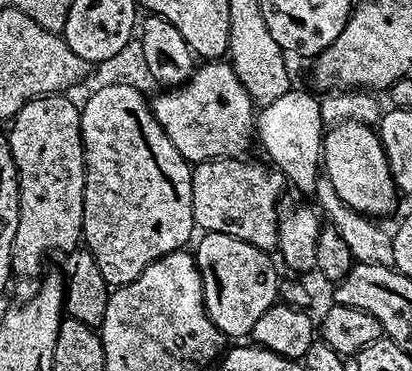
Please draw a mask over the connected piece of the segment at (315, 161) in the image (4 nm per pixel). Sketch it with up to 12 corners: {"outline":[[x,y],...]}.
{"outline":[[291,88],[255,119],[266,161],[316,193],[325,123],[320,99]]}

